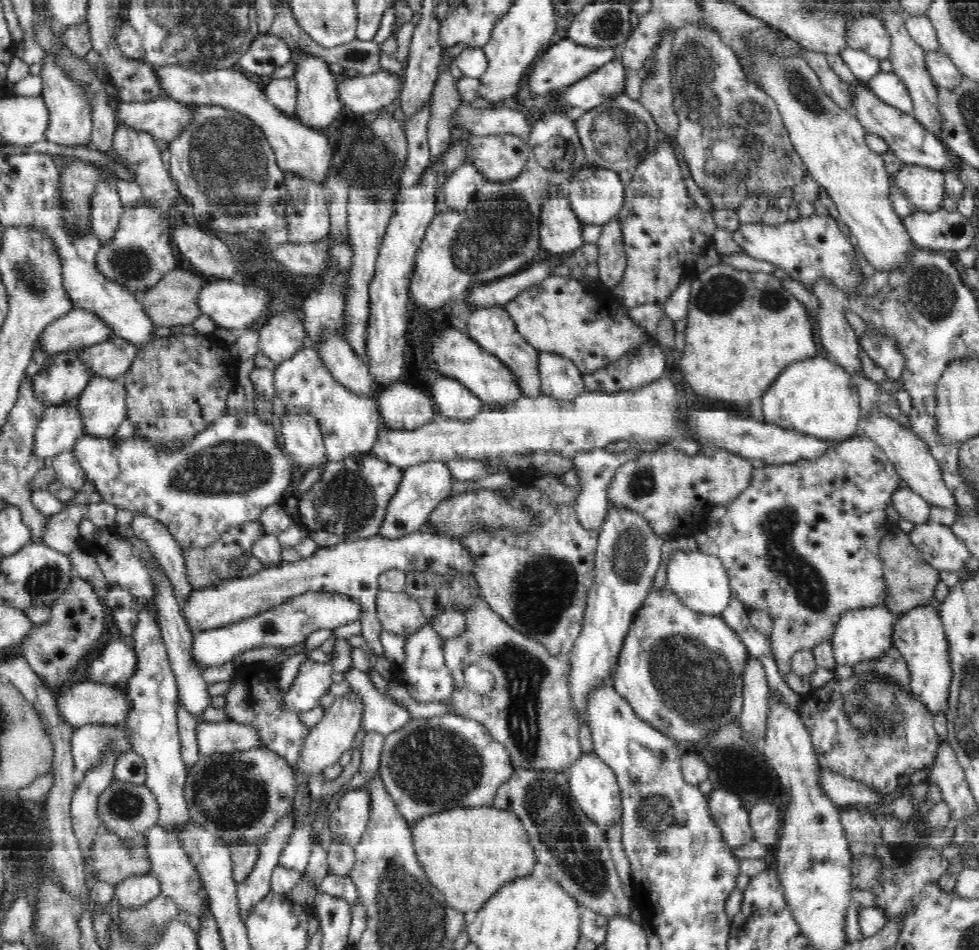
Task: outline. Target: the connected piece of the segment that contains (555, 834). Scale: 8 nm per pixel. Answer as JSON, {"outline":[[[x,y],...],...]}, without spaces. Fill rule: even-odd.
{"outline":[[[514,767],[510,778],[498,787],[493,800],[494,808],[514,813],[520,820],[520,824],[524,826],[528,841],[534,849],[536,862],[538,866],[544,868],[544,870],[538,870],[536,876],[540,878],[544,876],[544,878],[556,881],[577,900],[581,908],[590,909],[609,919],[614,915],[629,916],[630,901],[622,891],[622,881],[618,877],[610,855],[606,830],[598,826],[593,819],[588,818],[575,802],[569,787],[567,772],[535,771],[526,767]]]}

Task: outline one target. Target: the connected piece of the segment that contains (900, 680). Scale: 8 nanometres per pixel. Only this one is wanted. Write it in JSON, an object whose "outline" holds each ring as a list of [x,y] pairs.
{"outline":[[[894,646],[887,652],[886,657],[880,661],[865,661],[856,664],[854,673],[876,673],[885,674],[888,678],[893,678],[902,688],[909,688],[911,681],[910,672],[902,654]]]}

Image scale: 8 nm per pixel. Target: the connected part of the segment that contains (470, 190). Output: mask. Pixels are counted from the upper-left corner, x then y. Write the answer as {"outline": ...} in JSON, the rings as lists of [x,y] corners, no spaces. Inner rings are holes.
{"outline":[[[465,160],[444,184],[441,193],[441,204],[444,210],[463,211],[469,202],[476,198],[478,190],[486,182],[484,175],[474,166],[474,163]]]}

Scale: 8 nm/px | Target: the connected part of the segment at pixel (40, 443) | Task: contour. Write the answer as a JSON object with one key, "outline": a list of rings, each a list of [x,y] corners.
{"outline":[[[75,400],[63,405],[48,405],[35,430],[34,456],[50,464],[54,457],[72,451],[82,435],[82,417]]]}

